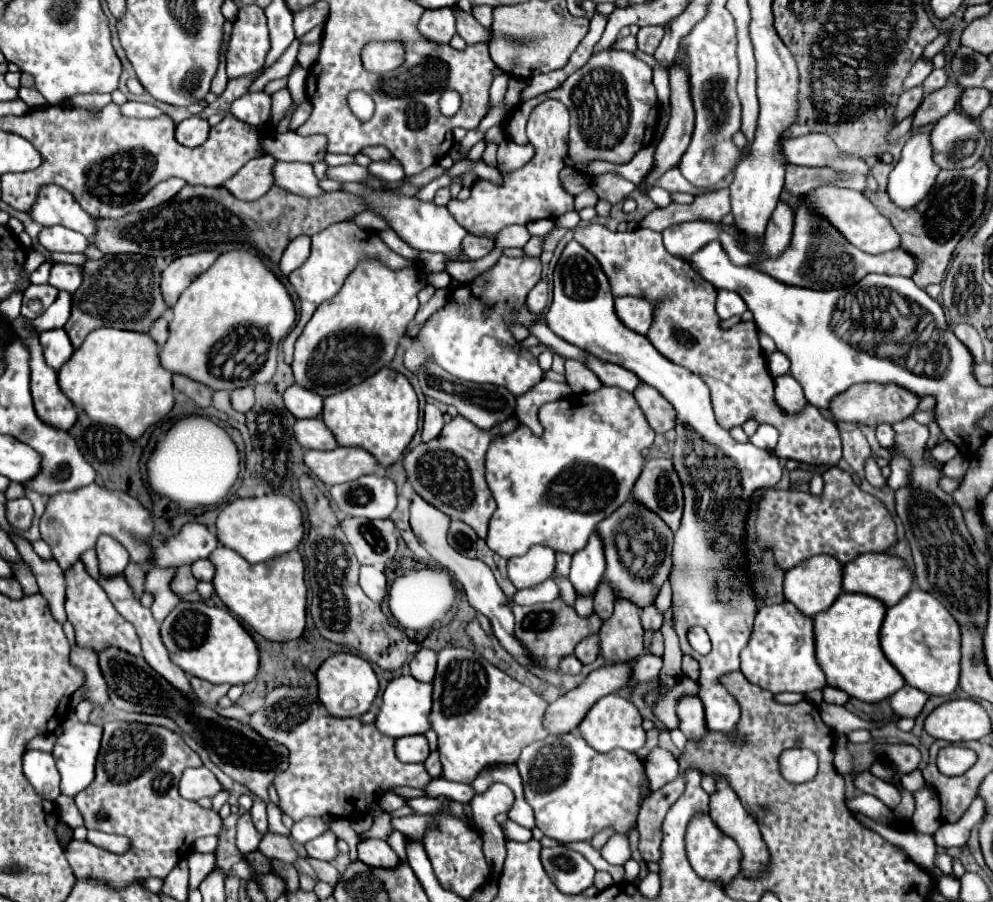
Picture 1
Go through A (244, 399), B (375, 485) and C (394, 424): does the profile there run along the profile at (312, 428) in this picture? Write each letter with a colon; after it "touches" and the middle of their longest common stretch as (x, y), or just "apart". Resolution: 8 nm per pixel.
A: apart
B: apart
C: touches (330, 429)

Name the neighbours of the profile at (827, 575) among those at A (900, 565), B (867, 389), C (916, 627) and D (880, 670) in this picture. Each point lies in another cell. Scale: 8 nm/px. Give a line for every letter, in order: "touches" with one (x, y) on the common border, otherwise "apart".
A: touches (842, 577)
B: apart
C: apart
D: touches (830, 606)

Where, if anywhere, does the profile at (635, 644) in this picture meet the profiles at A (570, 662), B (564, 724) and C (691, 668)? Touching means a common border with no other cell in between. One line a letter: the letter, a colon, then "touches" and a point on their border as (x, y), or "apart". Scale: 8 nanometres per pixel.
A: apart
B: touches (619, 662)
C: apart

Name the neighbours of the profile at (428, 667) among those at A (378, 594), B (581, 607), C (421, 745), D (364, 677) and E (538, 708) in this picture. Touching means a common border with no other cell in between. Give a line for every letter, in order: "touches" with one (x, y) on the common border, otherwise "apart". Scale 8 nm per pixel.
A: apart
B: apart
C: apart
D: apart
E: touches (435, 671)

